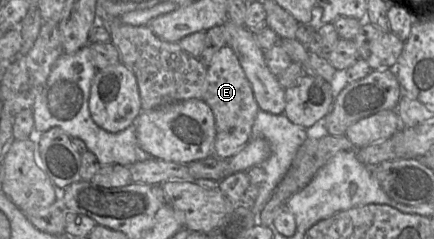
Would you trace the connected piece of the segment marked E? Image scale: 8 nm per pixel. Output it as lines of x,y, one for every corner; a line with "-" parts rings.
229,46
217,51
207,67
206,90
202,100
211,108
215,118
216,137
211,157
229,159
251,140
252,126
259,111
252,87

